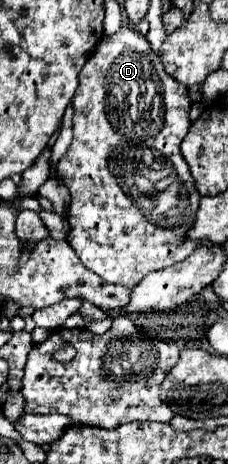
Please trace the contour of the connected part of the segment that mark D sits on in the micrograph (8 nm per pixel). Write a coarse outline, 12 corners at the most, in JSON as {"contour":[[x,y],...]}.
{"contour":[[133,28],[79,72],[67,242],[133,288],[211,240],[189,96]]}

